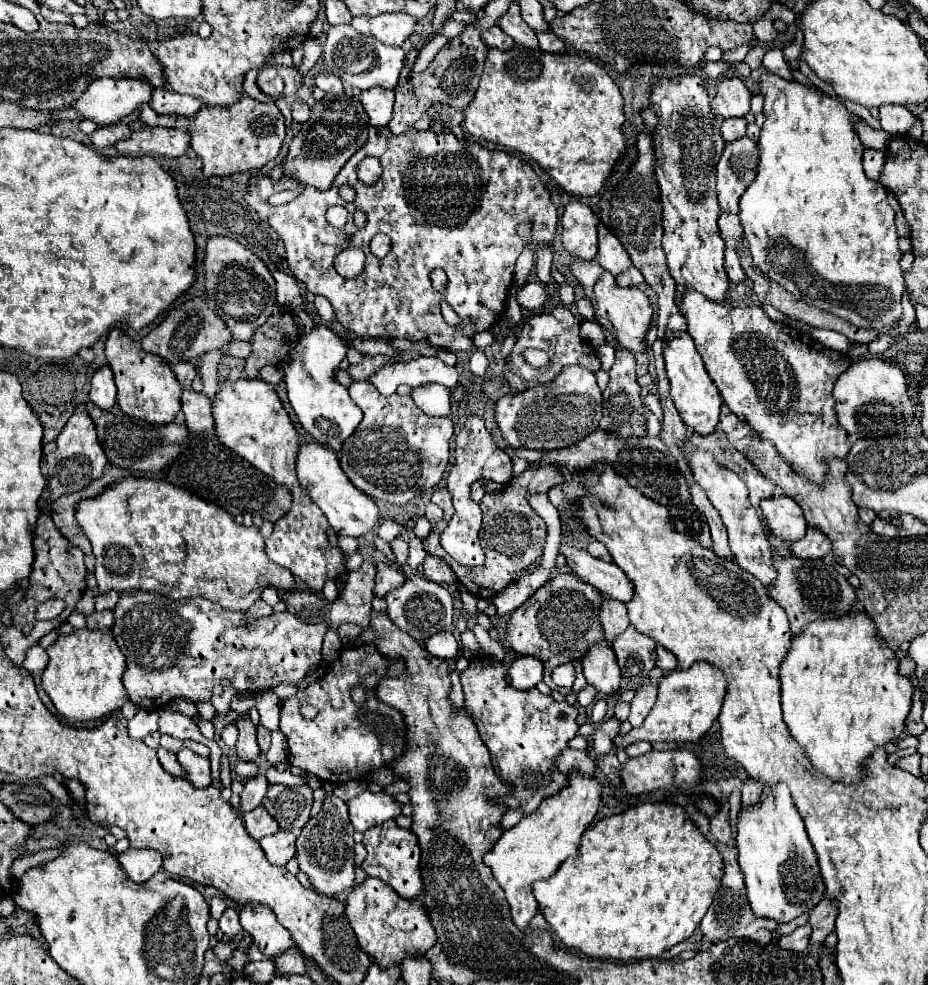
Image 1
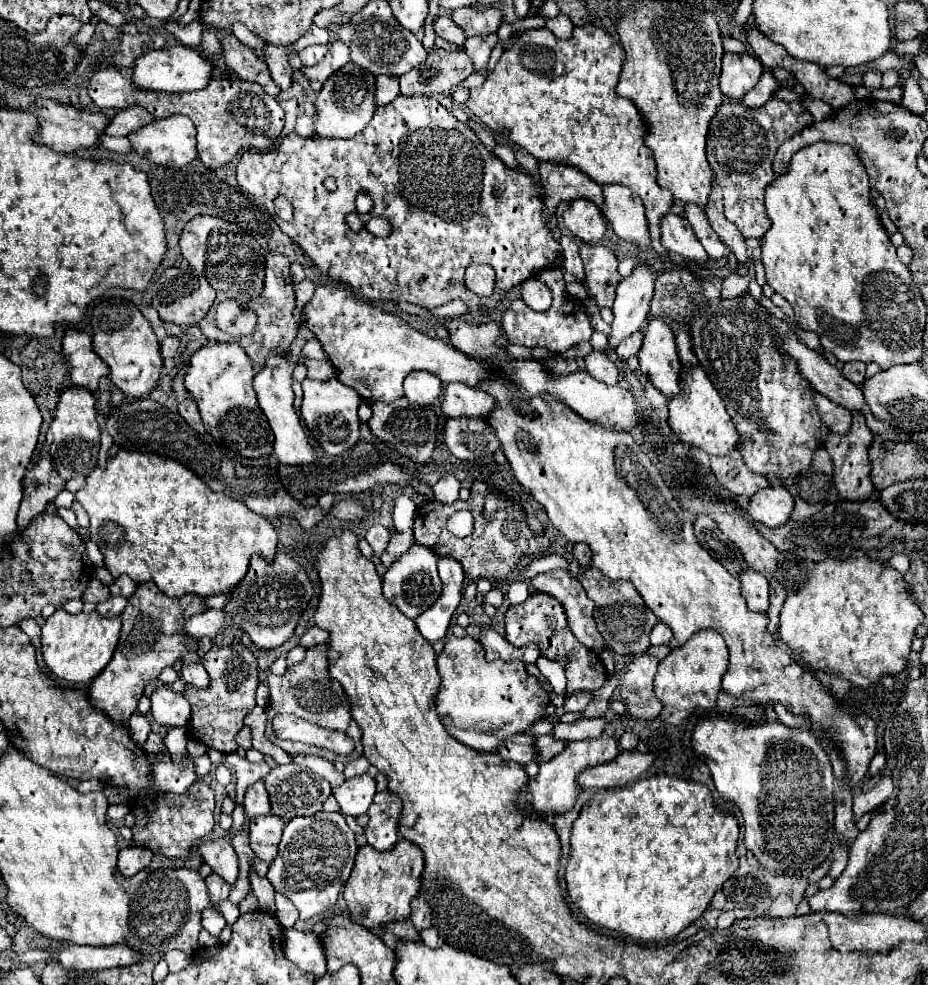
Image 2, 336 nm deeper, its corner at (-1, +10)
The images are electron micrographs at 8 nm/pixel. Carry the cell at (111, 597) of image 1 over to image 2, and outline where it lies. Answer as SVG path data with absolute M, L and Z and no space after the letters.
M96 577L90 579L86 591L84 591L84 597L82 601L90 601L90 603L100 603L100 601L106 601L110 597L110 591L108 591L108 585L100 583Z

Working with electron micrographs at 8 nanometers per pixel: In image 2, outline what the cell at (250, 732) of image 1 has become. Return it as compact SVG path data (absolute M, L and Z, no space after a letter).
M234 641L230 647L212 645L212 649L202 657L202 665L212 679L210 687L194 689L188 685L184 691L184 697L192 705L190 735L222 753L234 753L238 749L236 735L244 727L244 717L256 707L256 687L260 683L256 657L240 641Z

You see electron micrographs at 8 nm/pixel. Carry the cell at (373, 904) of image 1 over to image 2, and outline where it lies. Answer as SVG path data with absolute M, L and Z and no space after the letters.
M400 839L394 849L386 853L378 853L370 845L358 849L358 857L354 863L354 873L344 889L344 899L354 923L364 925L378 933L378 929L392 921L404 921L410 917L410 903L420 891L420 875L424 869L422 851L406 841Z

